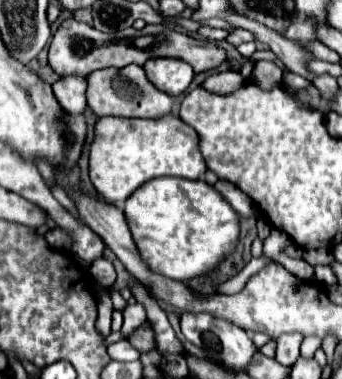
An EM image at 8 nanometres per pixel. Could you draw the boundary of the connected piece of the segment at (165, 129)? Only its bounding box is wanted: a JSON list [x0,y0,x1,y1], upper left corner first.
[89,112,207,204]

